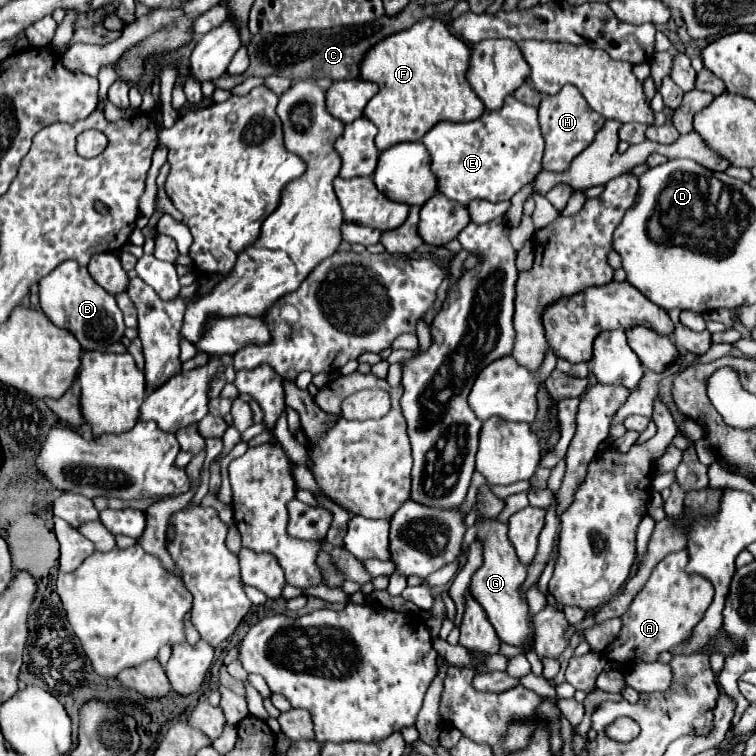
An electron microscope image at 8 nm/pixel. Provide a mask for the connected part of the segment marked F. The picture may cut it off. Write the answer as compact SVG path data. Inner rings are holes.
M425 18L413 24L409 30L387 36L365 54L365 60L361 64L361 78L379 84L379 94L365 106L365 116L379 128L379 134L375 138L379 152L399 142L419 142L437 122L471 122L485 112L485 104L467 84L469 58L469 46L461 38L451 34L441 18Z

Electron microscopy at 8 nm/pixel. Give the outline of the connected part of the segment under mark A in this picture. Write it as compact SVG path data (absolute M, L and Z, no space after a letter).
M685 550L669 554L655 566L647 584L633 598L629 610L621 616L621 632L603 652L607 660L619 662L623 666L639 662L657 662L661 652L671 650L689 638L691 630L703 618L705 610L713 600L713 588L709 580L703 580L703 576L689 576L685 572L685 566Z

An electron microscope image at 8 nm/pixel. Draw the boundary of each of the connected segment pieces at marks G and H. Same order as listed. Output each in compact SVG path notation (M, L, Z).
M485 518L483 524L479 524L477 538L483 540L483 566L475 572L469 590L471 590L473 598L483 606L499 640L505 644L523 648L523 652L527 654L533 650L533 642L529 638L535 632L533 618L529 614L529 604L521 592L521 586L527 578L527 568L523 564L519 564L515 548L511 546L511 542L507 538L505 524Z
M567 84L555 96L545 96L539 106L539 124L545 138L545 156L543 156L543 170L551 172L565 172L569 170L571 160L581 154L593 140L595 134L603 128L605 120L597 112L587 108L587 100L583 100L581 92Z

